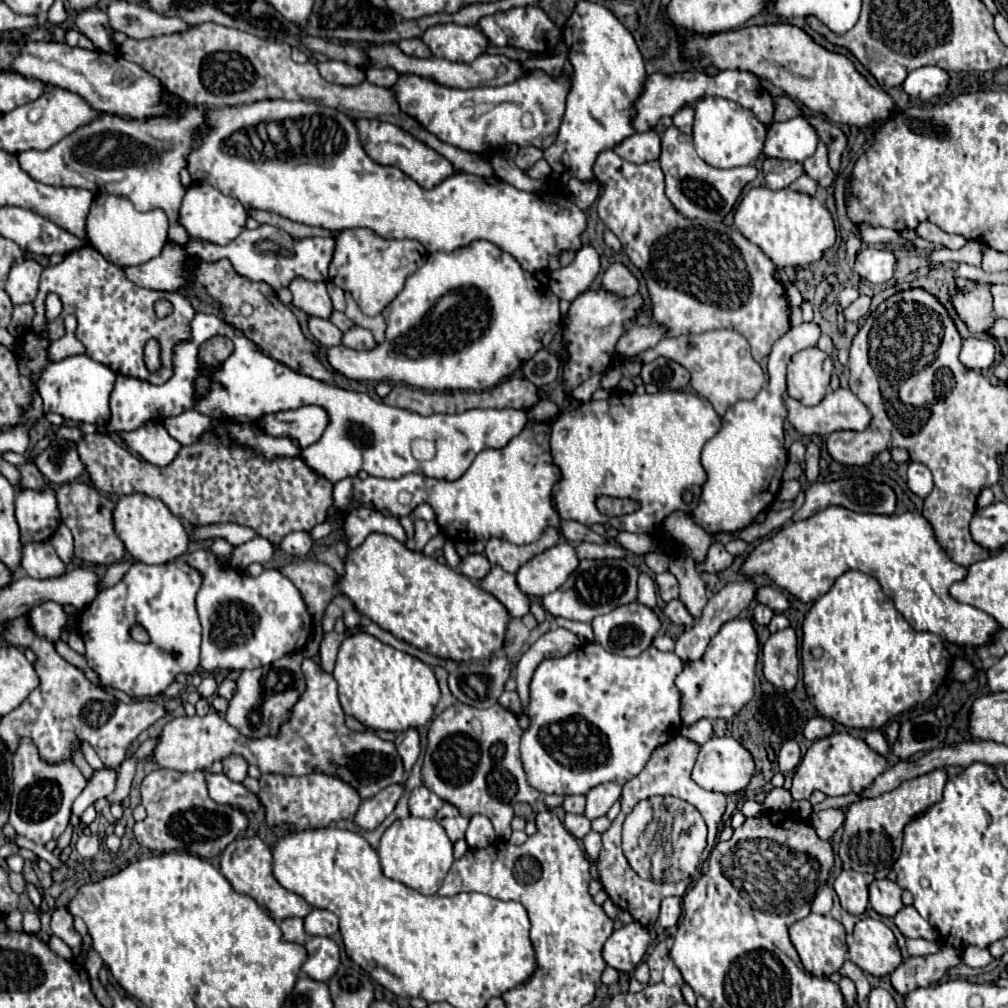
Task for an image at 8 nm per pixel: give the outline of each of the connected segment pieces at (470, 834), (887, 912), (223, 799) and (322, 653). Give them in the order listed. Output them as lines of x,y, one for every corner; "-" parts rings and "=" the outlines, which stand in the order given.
473,815
465,833
465,839
469,843
471,849
479,849
479,847
487,847
495,841
495,831
491,821
485,815
=
873,879
869,883
869,905
885,917
893,917
901,907
901,887
891,879
=
205,771
205,783
207,783
209,797
217,803
227,803
243,811
255,811
261,805
257,795
251,795
241,783
227,779
225,773
=
349,629
349,631
345,631
345,633
335,633
335,631
331,631
331,633
325,633
325,637
323,637
323,643
321,643
321,649
319,649
319,661
321,661
321,667
327,671
327,673
331,673
333,671
333,665
335,665
335,655
337,655
337,649
339,649
339,643
347,637
347,635
353,635
353,633
357,633
359,629

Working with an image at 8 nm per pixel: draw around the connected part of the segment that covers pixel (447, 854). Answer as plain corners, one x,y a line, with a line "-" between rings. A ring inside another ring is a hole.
413,815
397,819
391,827
385,829
377,853
385,877
401,881
423,895
435,895
439,891
439,881
443,883
453,863
453,843
449,841
445,829
435,819
423,819

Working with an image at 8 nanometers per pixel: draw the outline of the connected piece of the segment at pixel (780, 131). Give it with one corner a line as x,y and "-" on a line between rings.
793,117
783,123
773,123
767,133
763,153
767,157
789,159
803,163
817,149
819,135
805,117

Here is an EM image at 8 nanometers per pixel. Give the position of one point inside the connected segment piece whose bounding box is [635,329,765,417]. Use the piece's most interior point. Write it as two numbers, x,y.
722,370

